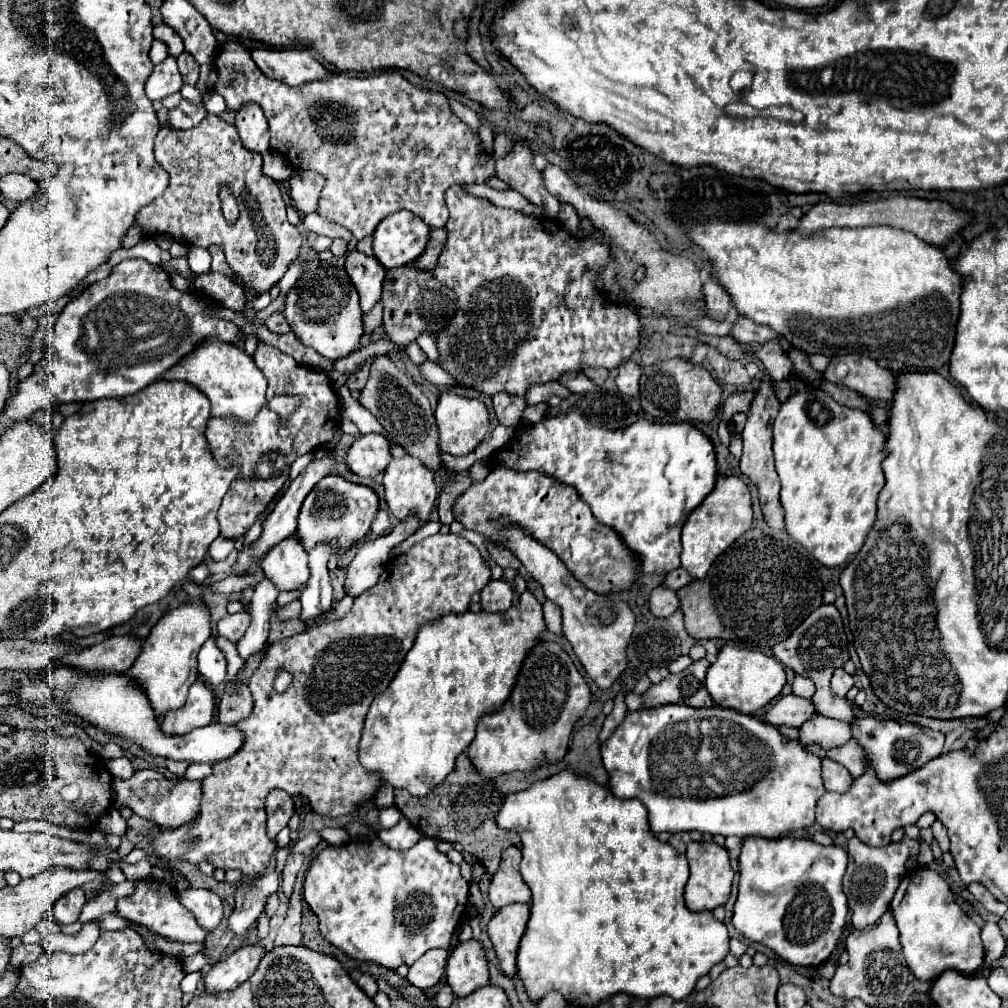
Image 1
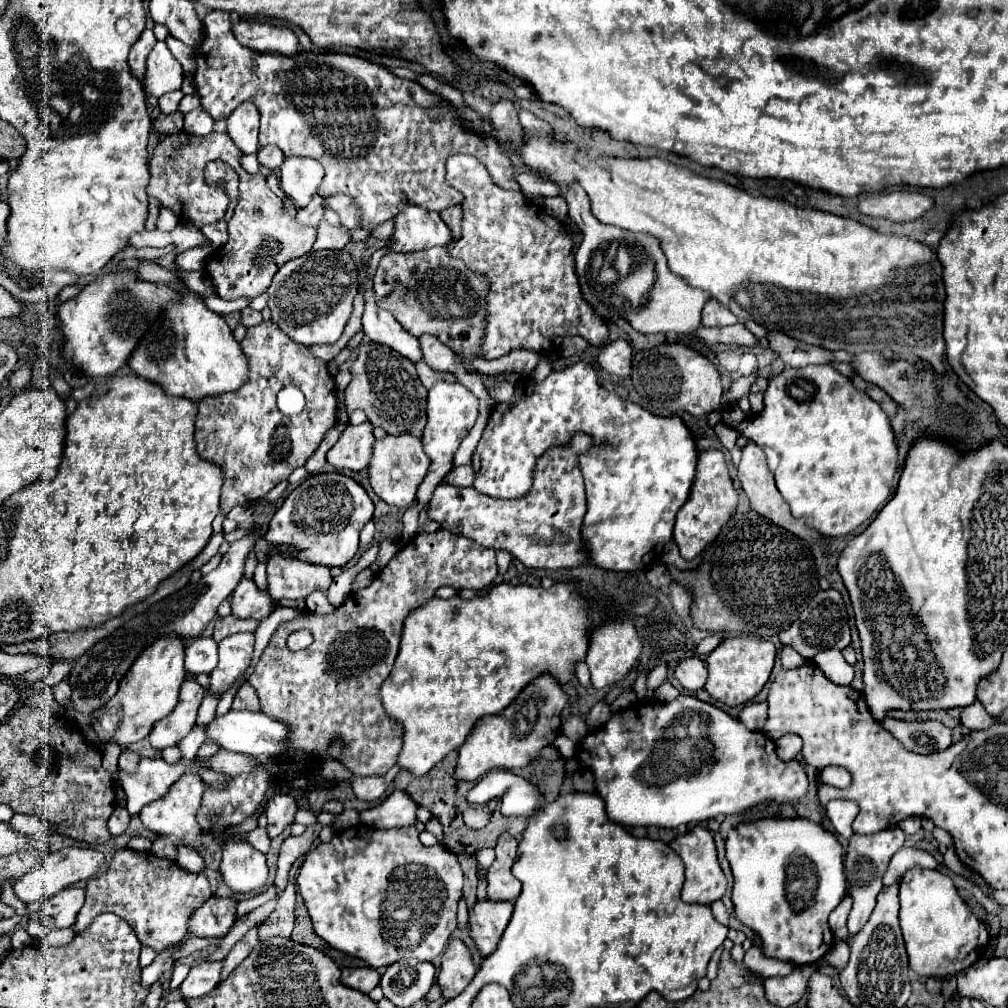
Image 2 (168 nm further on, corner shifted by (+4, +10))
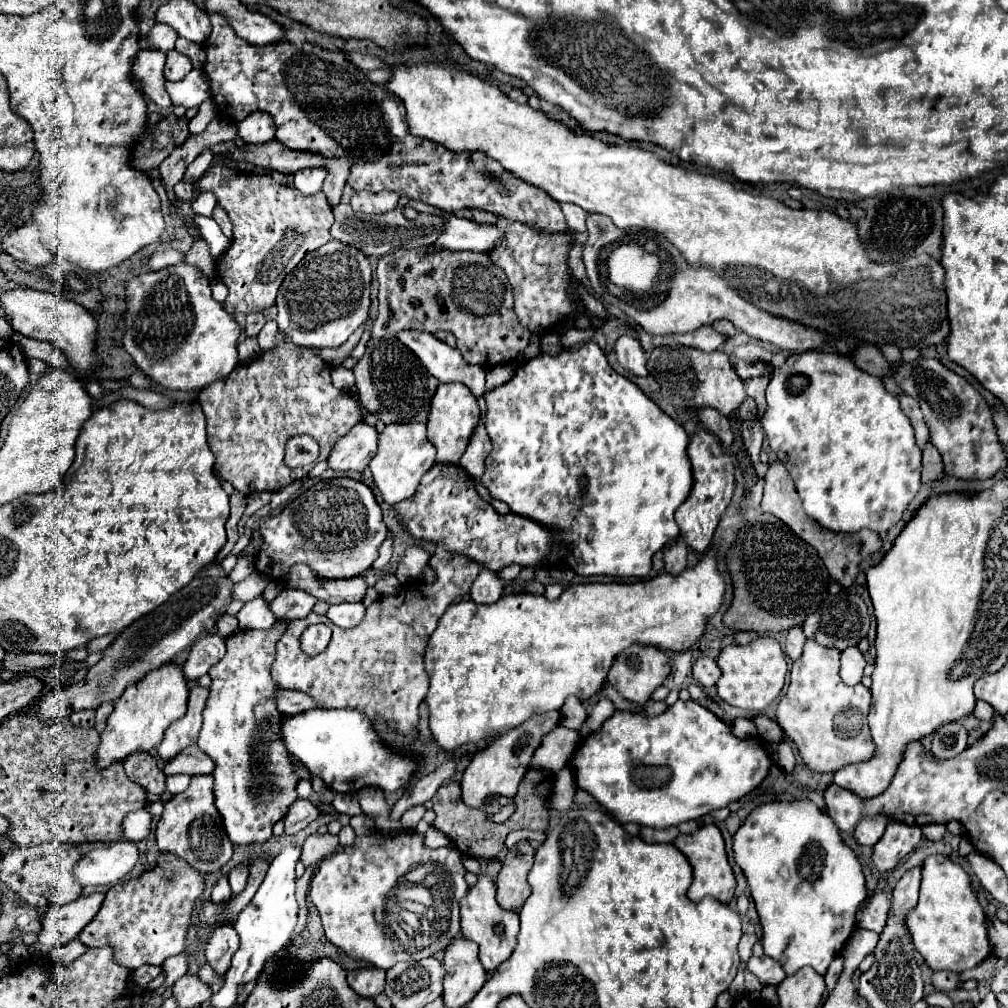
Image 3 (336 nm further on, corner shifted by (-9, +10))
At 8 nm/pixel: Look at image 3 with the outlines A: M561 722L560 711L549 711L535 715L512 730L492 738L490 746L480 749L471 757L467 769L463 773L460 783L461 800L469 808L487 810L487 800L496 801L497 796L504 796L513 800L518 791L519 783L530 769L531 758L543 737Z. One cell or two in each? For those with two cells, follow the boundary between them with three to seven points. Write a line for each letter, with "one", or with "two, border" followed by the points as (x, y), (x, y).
A: one

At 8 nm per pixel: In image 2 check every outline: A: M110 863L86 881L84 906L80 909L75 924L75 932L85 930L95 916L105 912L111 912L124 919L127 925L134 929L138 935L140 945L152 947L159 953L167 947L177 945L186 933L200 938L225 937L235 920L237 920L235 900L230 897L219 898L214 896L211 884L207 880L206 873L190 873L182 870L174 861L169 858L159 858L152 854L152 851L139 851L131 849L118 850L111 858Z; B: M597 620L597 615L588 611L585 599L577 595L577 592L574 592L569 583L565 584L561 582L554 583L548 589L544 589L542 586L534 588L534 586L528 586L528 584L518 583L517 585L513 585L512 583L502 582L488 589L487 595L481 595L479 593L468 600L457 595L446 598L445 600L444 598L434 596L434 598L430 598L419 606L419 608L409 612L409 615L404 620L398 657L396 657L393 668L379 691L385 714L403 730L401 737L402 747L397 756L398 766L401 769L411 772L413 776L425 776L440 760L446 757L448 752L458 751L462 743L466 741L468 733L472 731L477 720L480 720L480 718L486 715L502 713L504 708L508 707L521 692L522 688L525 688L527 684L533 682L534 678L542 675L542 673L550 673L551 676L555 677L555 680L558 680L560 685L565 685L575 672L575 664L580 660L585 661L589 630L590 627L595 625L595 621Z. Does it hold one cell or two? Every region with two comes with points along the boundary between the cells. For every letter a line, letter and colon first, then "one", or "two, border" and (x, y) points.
A: two, border (212, 895), (207, 897), (191, 912), (186, 922), (187, 932)
B: one

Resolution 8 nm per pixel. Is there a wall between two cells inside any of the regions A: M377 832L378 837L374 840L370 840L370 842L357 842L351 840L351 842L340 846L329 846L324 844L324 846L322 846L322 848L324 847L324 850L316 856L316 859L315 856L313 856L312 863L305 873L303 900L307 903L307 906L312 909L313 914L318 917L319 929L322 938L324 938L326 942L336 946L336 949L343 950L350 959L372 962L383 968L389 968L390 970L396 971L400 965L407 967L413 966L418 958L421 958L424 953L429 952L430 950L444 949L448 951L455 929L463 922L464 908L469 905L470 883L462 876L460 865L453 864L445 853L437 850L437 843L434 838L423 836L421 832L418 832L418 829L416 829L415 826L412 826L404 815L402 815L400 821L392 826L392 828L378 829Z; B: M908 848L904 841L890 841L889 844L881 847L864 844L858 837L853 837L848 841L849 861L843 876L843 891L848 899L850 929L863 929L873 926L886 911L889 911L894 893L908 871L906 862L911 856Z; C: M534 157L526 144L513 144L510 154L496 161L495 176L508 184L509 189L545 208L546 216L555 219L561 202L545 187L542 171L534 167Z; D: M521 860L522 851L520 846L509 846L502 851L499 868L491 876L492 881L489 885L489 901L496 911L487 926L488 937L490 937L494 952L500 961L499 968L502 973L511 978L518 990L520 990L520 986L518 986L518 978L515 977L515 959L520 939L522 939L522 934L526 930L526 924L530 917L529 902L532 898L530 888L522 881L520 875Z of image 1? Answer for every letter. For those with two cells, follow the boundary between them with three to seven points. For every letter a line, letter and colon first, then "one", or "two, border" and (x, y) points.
A: two, border (422, 834), (413, 845), (405, 849), (394, 849), (378, 837)
B: one
C: one
D: two, border (528, 903), (510, 903), (496, 910)

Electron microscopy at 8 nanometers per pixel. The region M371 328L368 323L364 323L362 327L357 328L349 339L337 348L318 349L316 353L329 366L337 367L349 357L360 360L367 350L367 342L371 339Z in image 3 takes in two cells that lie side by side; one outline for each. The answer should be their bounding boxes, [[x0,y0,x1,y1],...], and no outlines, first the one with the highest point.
[[349,323,371,360],[316,327,364,367]]

